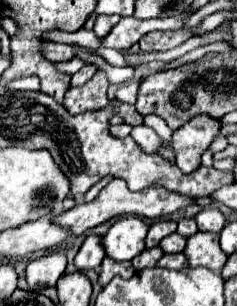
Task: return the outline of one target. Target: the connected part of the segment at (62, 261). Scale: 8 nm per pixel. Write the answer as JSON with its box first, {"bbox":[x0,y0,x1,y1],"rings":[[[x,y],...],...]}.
{"bbox":[26,252,66,290],"rings":[[[52,252],[38,260],[32,260],[26,268],[26,280],[32,290],[42,290],[56,286],[58,278],[66,270],[66,256],[62,252]]]}

